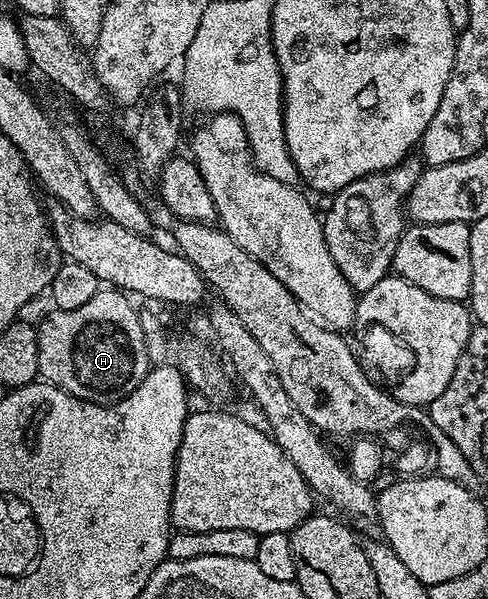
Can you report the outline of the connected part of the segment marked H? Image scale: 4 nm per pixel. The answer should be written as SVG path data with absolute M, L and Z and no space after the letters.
M112 287L98 288L95 295L91 295L91 300L83 303L83 307L72 309L71 311L63 311L59 308L54 308L53 313L46 315L37 325L37 338L39 339L39 377L42 381L48 381L49 384L59 387L63 391L67 391L71 396L78 397L81 401L89 401L92 405L112 405L115 401L122 401L131 391L135 391L135 387L139 387L139 383L143 383L143 379L149 374L151 364L147 355L146 344L143 341L143 329L140 326L140 315L138 306L133 306L120 289Z

